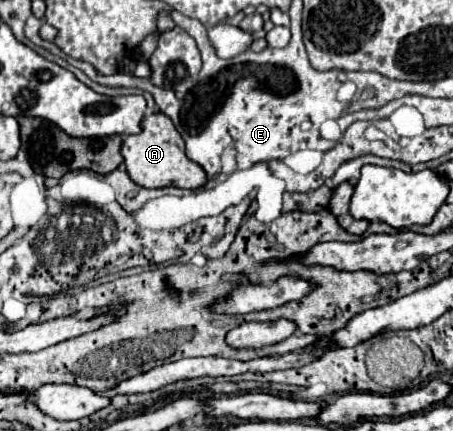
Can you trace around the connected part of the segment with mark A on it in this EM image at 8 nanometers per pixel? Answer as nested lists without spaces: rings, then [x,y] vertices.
[[[163,112],[149,114],[143,118],[141,128],[143,130],[139,134],[127,136],[123,140],[123,148],[121,148],[127,172],[139,186],[143,186],[143,188],[177,186],[177,188],[195,190],[195,188],[201,188],[207,184],[205,170],[185,156],[185,142],[181,138],[181,134],[175,130],[169,116],[165,116]]]

